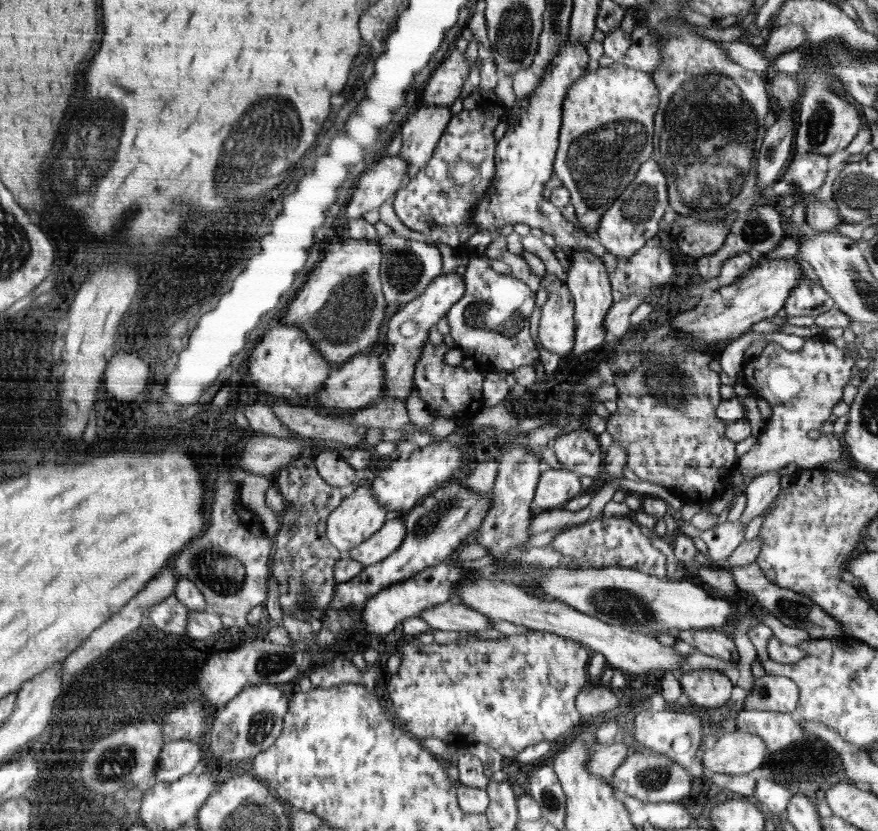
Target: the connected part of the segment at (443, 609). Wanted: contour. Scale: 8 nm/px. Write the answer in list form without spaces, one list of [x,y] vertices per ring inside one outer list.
[[[452,600],[440,605],[434,605],[420,613],[420,618],[430,626],[430,631],[446,630],[446,632],[470,632],[474,637],[476,632],[486,631],[492,625],[492,618],[468,608],[466,604]]]

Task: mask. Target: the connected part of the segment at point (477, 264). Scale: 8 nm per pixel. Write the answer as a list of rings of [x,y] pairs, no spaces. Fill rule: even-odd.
[[[485,256],[467,259],[463,277],[467,283],[466,293],[446,316],[455,347],[464,350],[485,370],[498,368],[511,372],[533,364],[540,356],[540,348],[530,334],[530,316],[534,312],[536,294],[512,274],[495,272]]]

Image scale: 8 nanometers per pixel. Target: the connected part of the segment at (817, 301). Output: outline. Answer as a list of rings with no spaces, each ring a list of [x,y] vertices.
[[[804,276],[792,287],[784,310],[787,316],[820,316],[836,308],[836,302],[821,283]]]

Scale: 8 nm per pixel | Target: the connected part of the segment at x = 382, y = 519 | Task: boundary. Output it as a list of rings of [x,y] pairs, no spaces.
[[[357,486],[353,495],[344,498],[327,521],[328,541],[341,552],[342,558],[386,525],[386,510],[372,497],[371,486]]]

